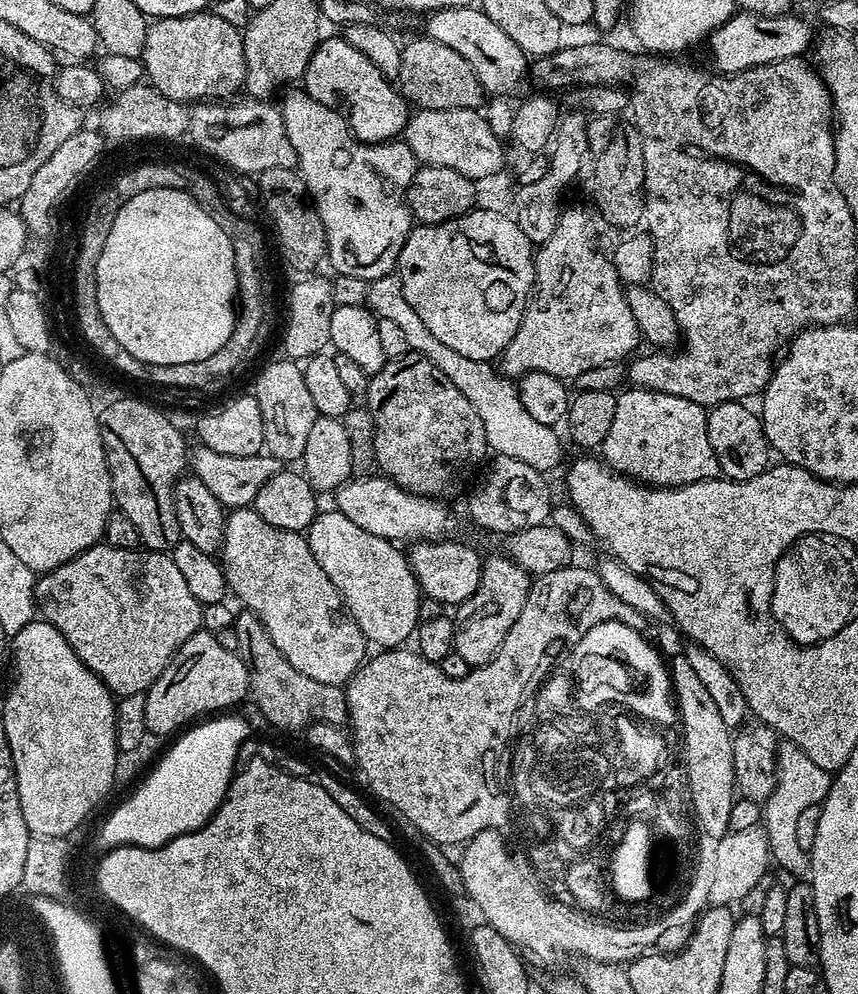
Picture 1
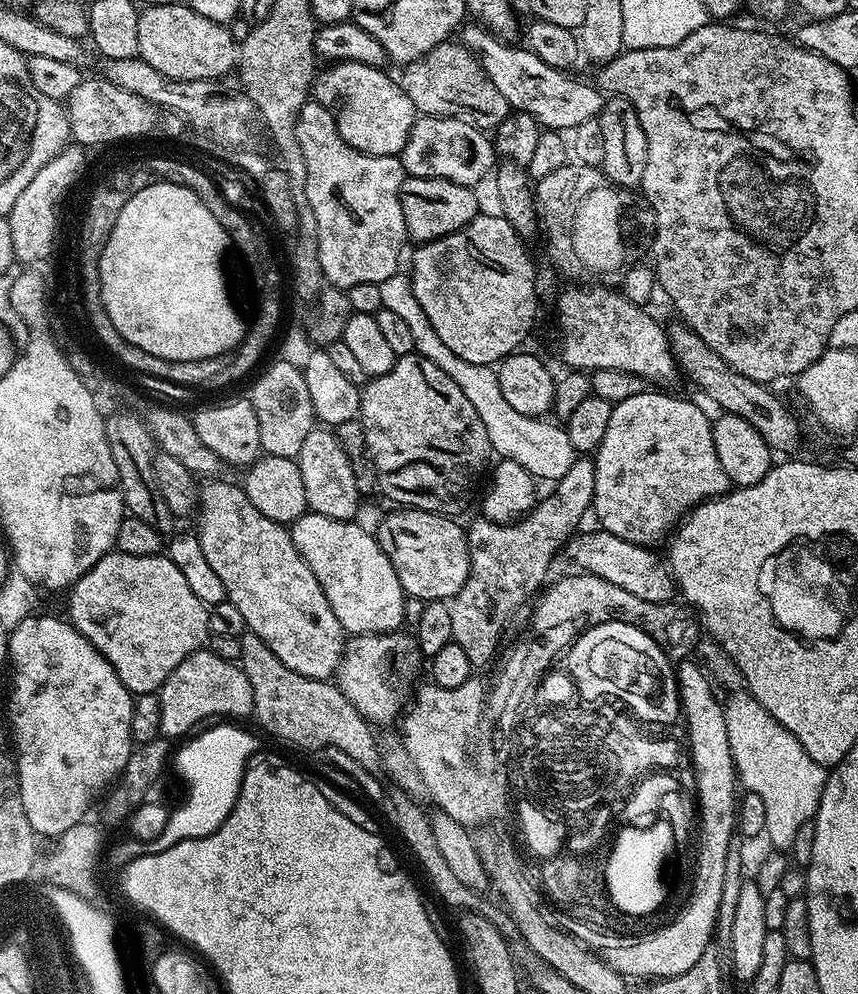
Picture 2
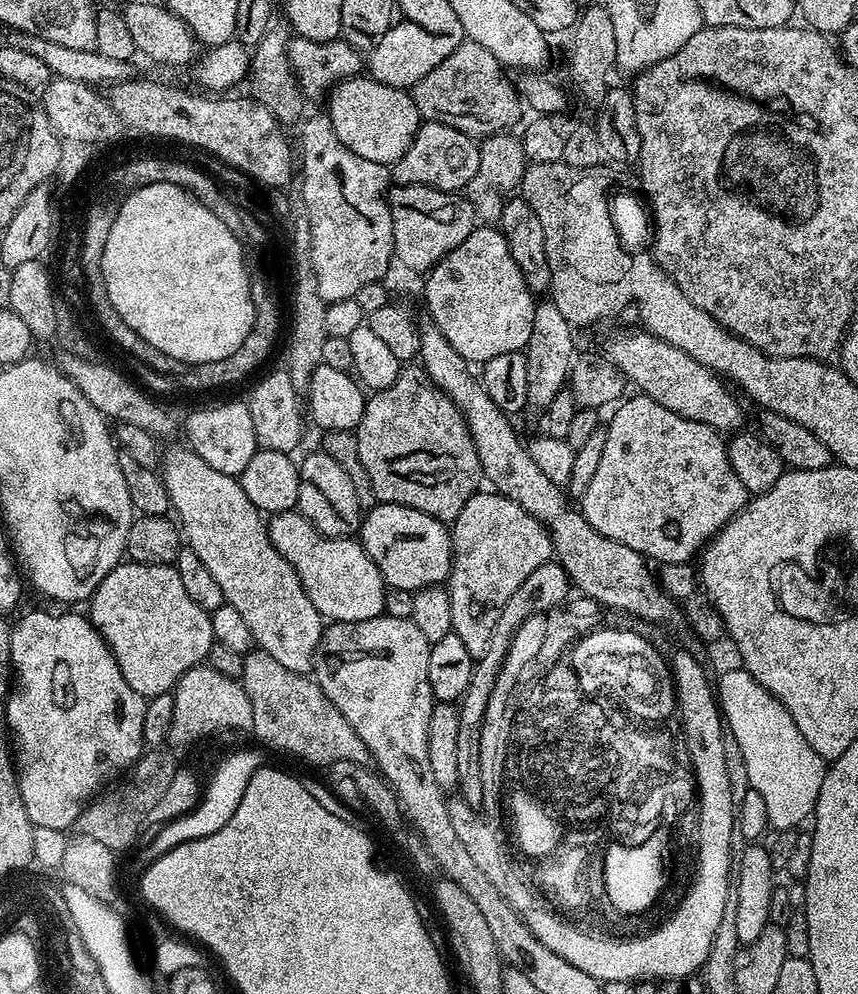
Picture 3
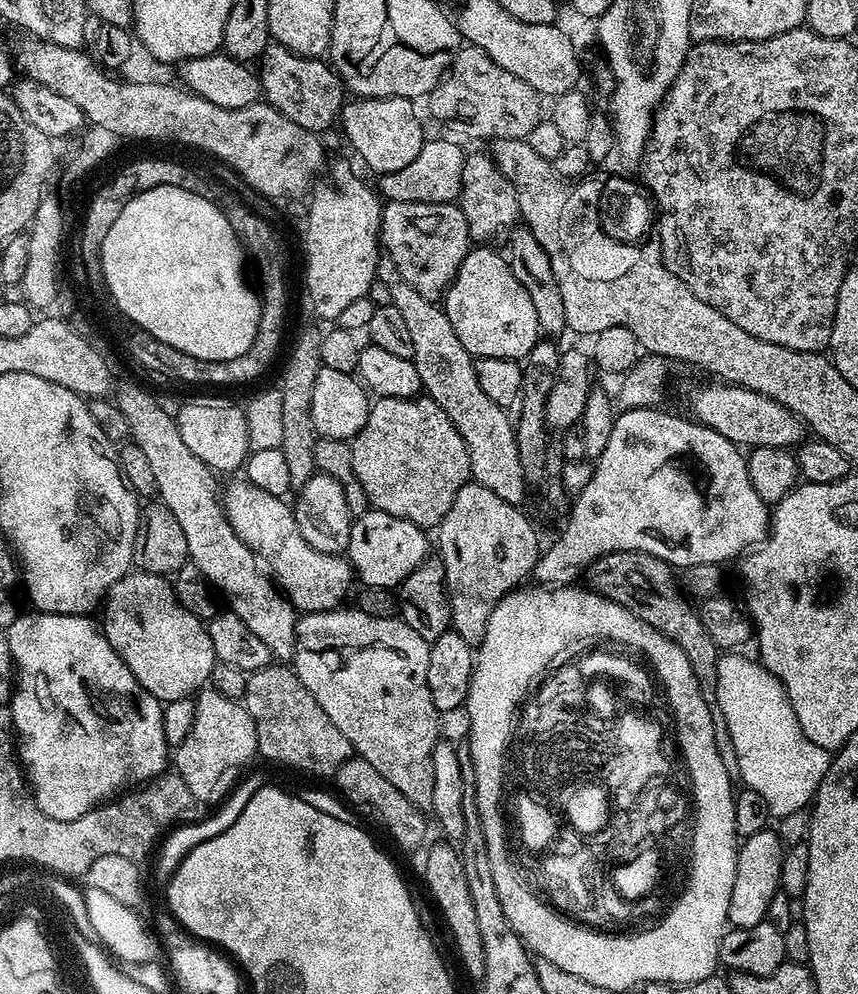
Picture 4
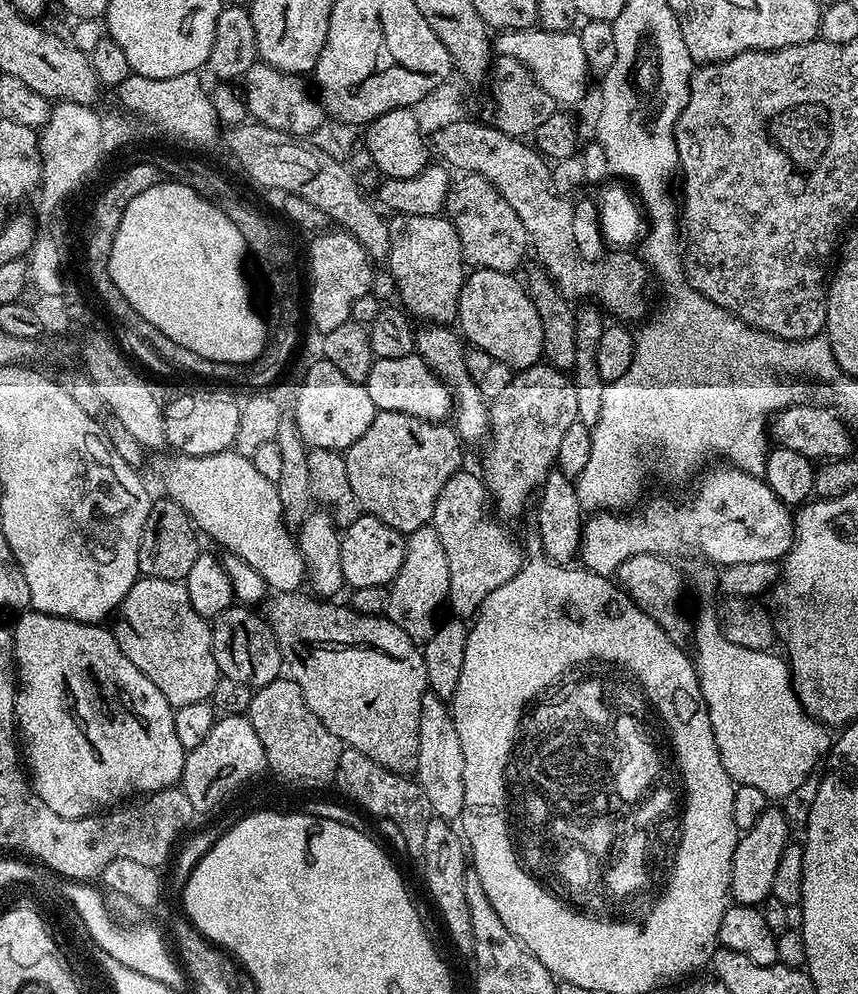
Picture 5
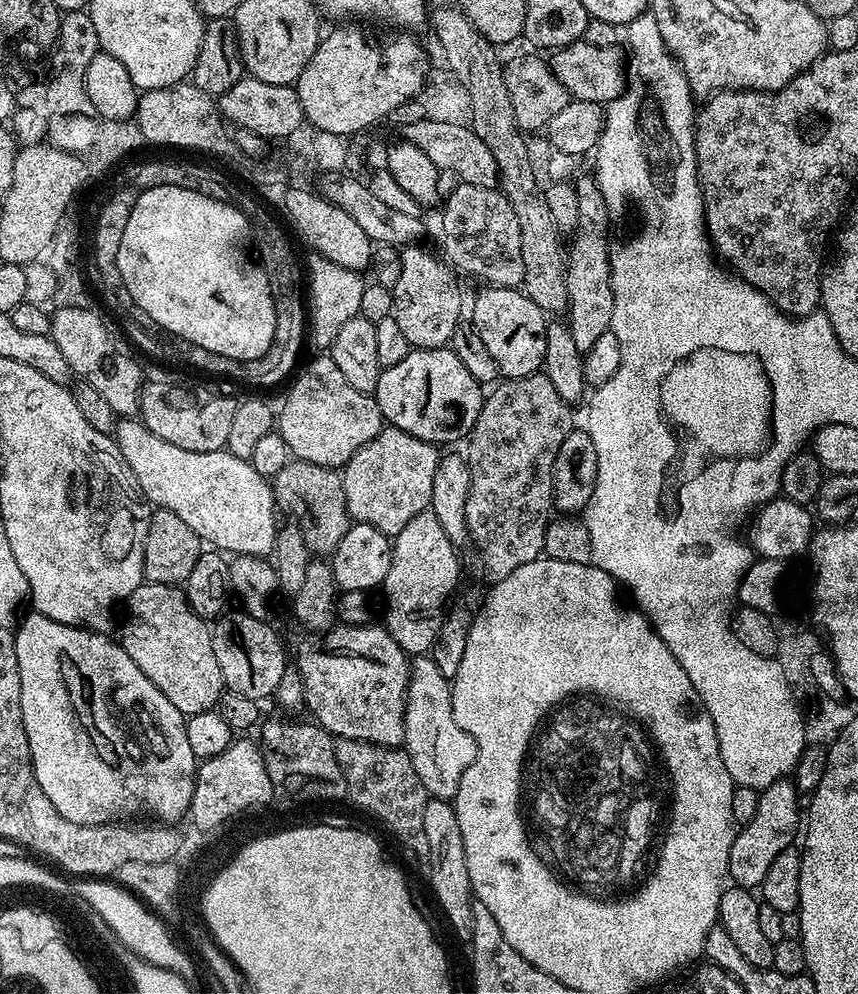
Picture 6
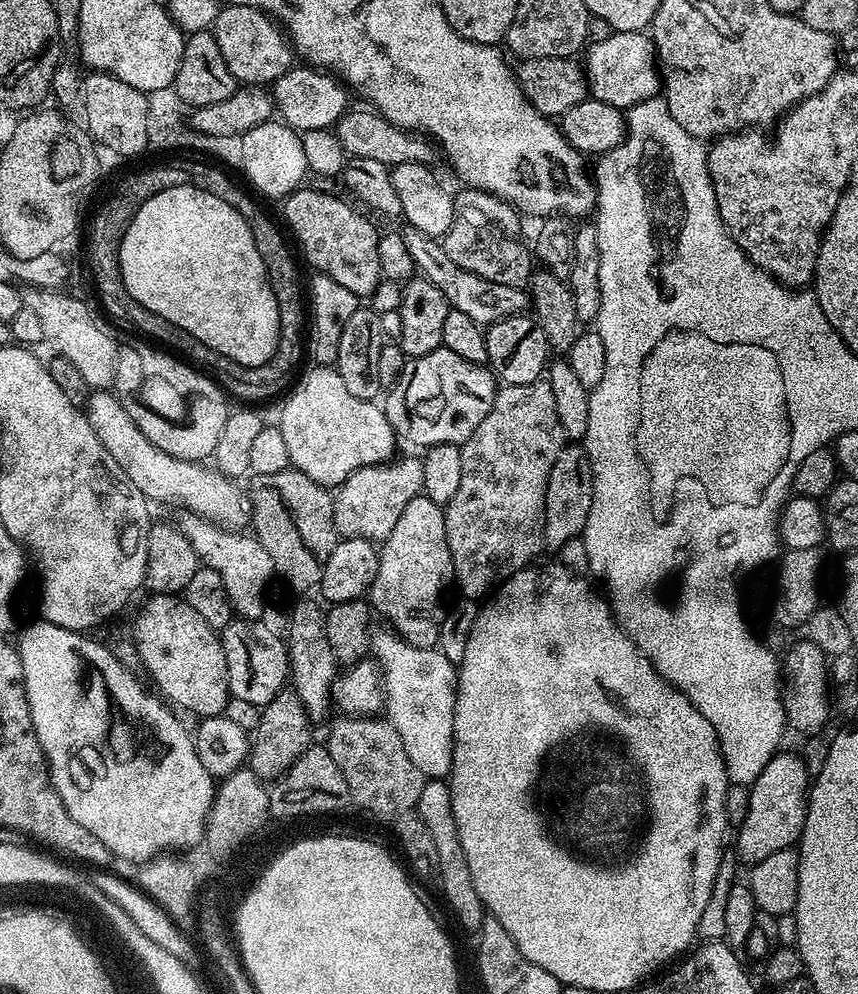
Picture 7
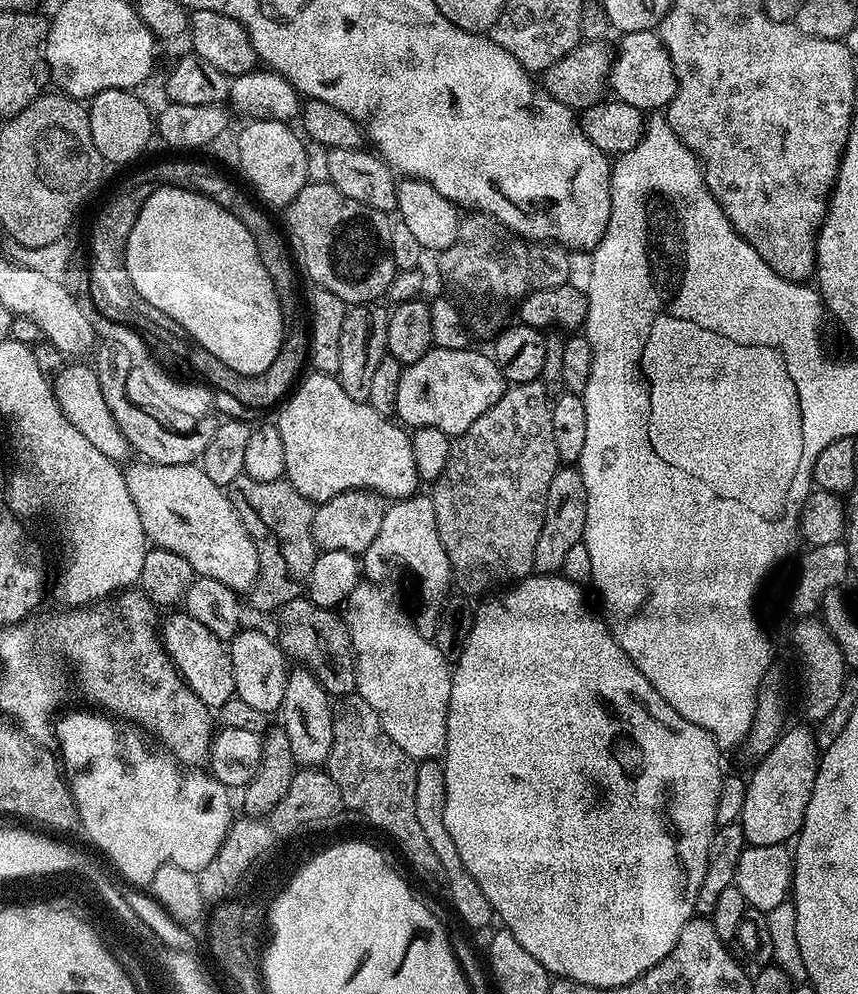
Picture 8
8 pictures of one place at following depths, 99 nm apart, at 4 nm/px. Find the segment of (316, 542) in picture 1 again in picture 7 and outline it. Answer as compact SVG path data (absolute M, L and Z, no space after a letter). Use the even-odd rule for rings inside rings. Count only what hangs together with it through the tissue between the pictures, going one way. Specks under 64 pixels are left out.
M96 390L88 397L86 415L94 434L98 434L98 442L110 450L110 458L122 466L126 478L142 490L149 501L160 504L177 504L185 513L200 516L229 530L244 530L250 524L250 505L243 491L235 488L233 481L216 471L215 467L205 466L195 460L179 460L166 450L158 450L134 422L130 422L130 414L118 402L118 398L108 390Z

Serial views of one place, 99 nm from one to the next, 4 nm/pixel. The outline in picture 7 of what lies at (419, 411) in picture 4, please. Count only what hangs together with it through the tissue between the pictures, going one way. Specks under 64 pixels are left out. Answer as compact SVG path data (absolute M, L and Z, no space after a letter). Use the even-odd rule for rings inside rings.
M404 456L383 464L371 464L360 468L350 478L346 478L335 489L332 497L332 521L337 533L343 539L362 538L373 542L383 542L394 530L398 514L406 502L421 495L423 459Z

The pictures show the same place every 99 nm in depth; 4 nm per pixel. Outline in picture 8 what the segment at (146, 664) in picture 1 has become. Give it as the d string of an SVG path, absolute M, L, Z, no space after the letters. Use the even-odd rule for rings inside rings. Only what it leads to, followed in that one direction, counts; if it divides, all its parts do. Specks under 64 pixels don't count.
M183 610L176 611L168 614L173 614L173 616L168 616L165 620L163 617L163 646L168 652L168 657L176 663L176 668L180 671L180 677L188 683L190 690L194 690L194 694L198 694L198 698L202 698L202 702L206 707L213 710L218 709L222 706L222 702L230 702L230 698L236 695L234 670L232 669L232 653L226 647L225 641L219 640L214 634L210 634L210 630L206 630L206 626L202 626L202 622L198 622L198 618L189 616Z

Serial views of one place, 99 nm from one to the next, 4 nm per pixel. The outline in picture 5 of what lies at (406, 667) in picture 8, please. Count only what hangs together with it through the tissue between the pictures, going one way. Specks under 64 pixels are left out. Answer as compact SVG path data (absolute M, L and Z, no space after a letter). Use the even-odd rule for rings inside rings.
M424 695L420 715L418 762L414 776L420 781L422 790L430 801L433 817L449 822L459 821L462 814L462 797L466 791L466 785L462 782L463 769L462 742L458 738L458 730L454 730L449 705L439 700L437 696Z

